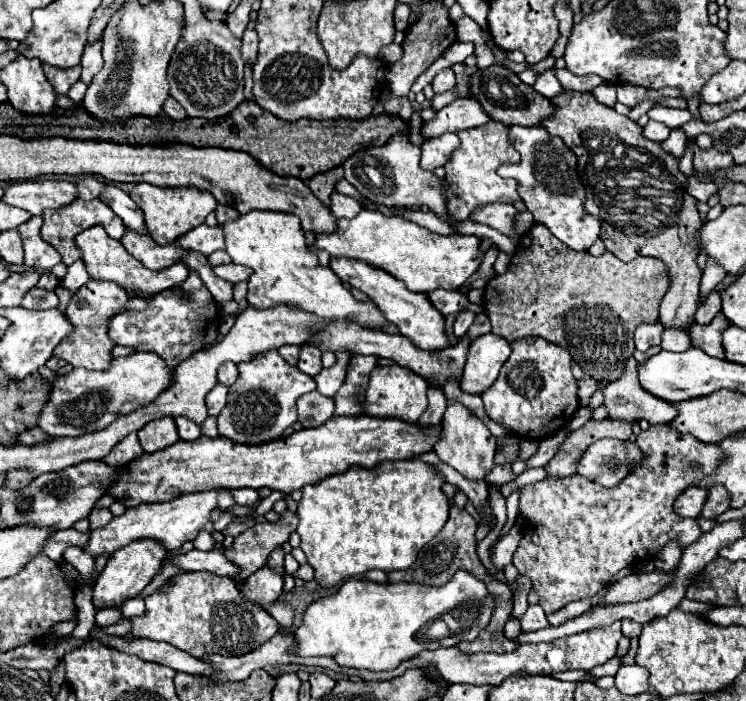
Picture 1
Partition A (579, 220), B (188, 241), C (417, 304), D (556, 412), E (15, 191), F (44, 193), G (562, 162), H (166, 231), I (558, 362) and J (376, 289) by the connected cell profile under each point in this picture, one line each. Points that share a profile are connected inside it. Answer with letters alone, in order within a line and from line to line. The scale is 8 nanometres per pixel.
A G
B
C J
D I
E F
H

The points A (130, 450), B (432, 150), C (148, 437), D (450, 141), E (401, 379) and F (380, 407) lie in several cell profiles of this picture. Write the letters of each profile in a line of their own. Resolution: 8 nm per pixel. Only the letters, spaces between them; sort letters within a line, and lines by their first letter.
A
B D
C
E F

